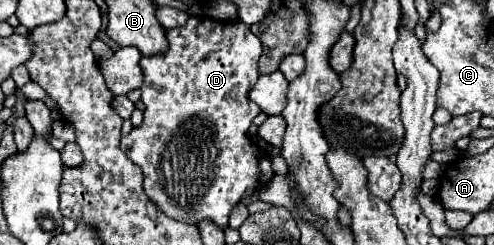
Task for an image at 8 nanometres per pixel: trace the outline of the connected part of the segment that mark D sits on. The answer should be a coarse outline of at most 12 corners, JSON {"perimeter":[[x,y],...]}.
{"perimeter":[[191,17],[141,57],[121,149],[169,217],[225,229],[273,177],[261,41]]}

